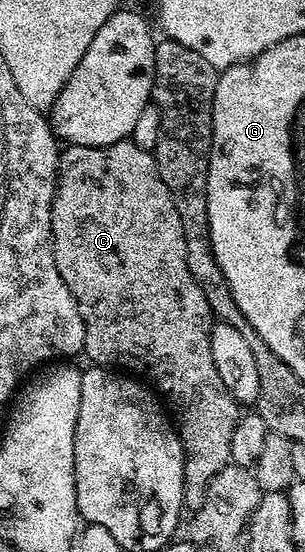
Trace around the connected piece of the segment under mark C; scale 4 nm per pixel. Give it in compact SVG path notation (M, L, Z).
M130 138L103 148L89 148L79 144L63 147L58 158L58 185L54 187L50 243L54 245L56 270L60 274L60 278L64 278L68 290L72 290L82 315L82 321L84 321L84 330L86 331L84 356L90 359L91 365L109 366L111 369L121 370L123 373L133 374L138 378L145 378L161 393L172 413L172 420L177 427L178 436L182 440L182 449L186 459L182 503L190 510L204 506L204 498L208 496L208 486L212 482L212 478L216 478L216 474L220 474L220 470L224 470L231 463L232 430L236 430L238 425L240 405L237 400L232 398L232 394L228 394L228 386L224 386L224 382L220 382L220 374L216 371L216 362L212 362L212 342L210 341L212 313L204 290L198 285L196 278L192 278L192 270L188 270L188 254L184 246L184 230L180 222L180 214L176 210L168 186L164 186L164 178L160 178L160 170L158 163L154 160L153 151L149 148L141 148Z

